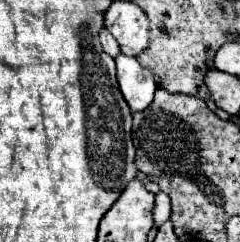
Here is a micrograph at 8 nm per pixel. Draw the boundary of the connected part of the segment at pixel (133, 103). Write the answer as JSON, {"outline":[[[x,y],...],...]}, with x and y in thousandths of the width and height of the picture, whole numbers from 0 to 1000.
{"outline":[[[496,223],[479,256],[488,256],[488,339],[546,463],[604,455],[638,421],[638,388],[654,372],[629,298],[596,281],[571,256],[571,240],[521,223]]]}

